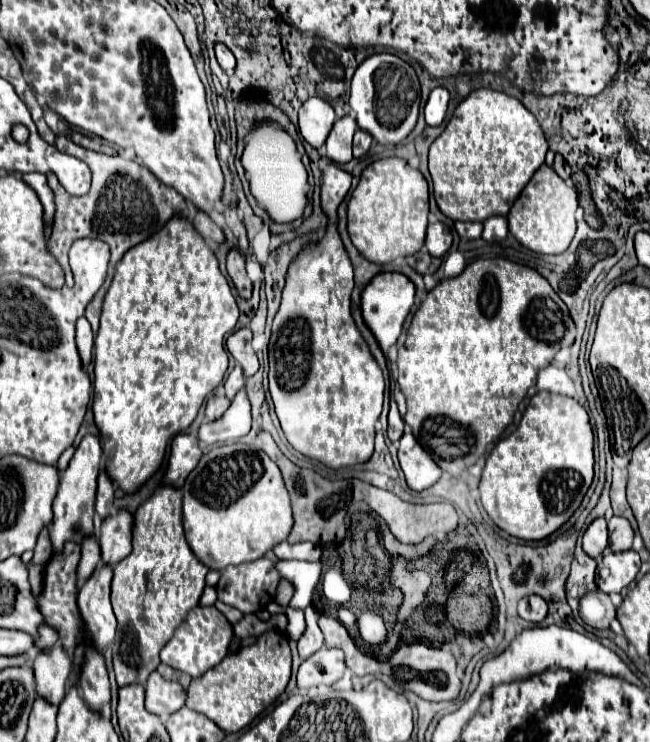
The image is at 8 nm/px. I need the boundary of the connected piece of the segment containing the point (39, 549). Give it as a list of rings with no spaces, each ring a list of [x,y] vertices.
[[[41,530],[39,538],[37,538],[37,546],[34,548],[34,555],[31,560],[34,564],[45,564],[53,555],[53,548],[49,542],[49,530]]]

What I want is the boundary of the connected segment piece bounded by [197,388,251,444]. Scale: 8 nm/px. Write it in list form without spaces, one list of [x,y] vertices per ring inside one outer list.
[[[239,390],[237,396],[231,400],[229,410],[217,420],[207,422],[199,428],[199,440],[203,444],[227,442],[245,436],[251,430],[251,404],[247,398],[247,390]]]

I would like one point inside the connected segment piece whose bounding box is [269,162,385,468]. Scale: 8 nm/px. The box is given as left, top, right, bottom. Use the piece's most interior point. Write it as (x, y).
(327, 389)

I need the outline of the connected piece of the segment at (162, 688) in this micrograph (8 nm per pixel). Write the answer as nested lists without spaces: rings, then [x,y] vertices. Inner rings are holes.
[[[153,672],[145,686],[145,708],[159,718],[167,718],[185,706],[185,688],[179,682],[165,680]]]

